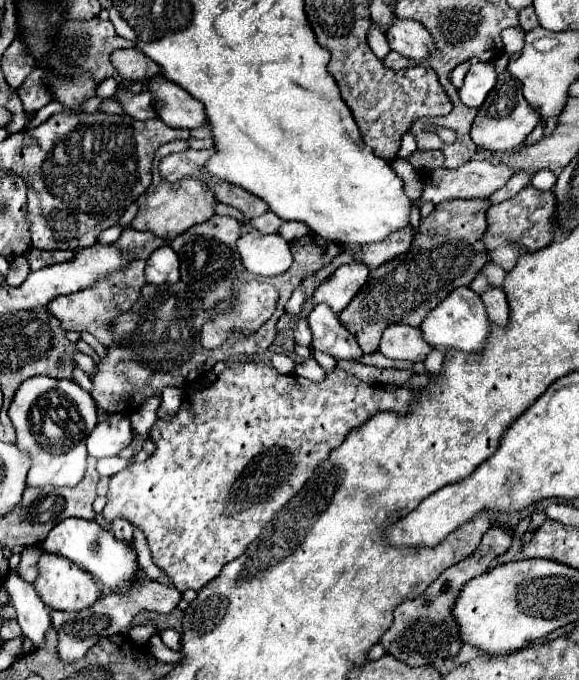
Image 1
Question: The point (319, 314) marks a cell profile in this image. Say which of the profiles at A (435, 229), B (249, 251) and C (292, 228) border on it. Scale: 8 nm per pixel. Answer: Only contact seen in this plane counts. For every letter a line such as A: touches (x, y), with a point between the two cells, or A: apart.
A: touches (350, 333)
B: apart
C: apart

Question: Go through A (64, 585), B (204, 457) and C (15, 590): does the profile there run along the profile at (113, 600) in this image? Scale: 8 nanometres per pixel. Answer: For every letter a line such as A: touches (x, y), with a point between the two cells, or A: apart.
A: touches (80, 609)
B: touches (177, 588)
C: touches (51, 619)

